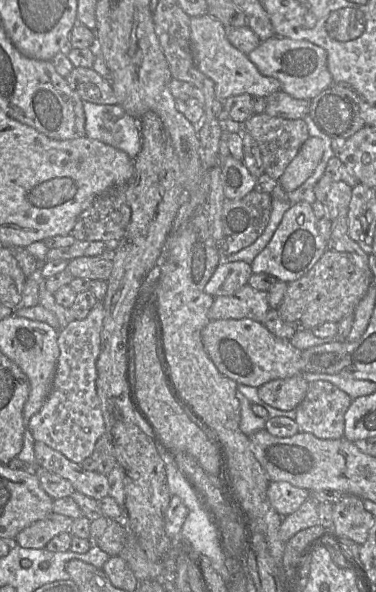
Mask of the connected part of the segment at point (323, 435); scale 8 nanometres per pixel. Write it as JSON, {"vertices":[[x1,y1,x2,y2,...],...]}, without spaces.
{"vertices":[[326,380,309,382,303,401,296,408,295,421,302,432,320,439,344,437,344,415,352,398]]}

